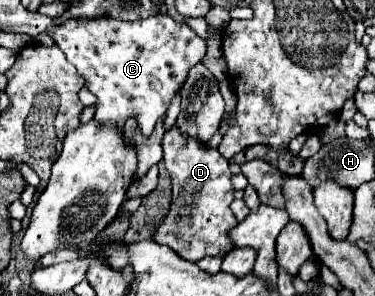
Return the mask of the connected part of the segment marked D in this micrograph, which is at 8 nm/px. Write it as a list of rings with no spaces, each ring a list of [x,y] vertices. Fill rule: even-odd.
[[[176,123],[164,133],[162,139],[164,165],[172,179],[172,207],[162,223],[154,229],[154,241],[158,245],[168,245],[176,255],[186,261],[200,261],[202,257],[224,257],[234,249],[230,231],[238,225],[230,203],[234,201],[234,189],[230,183],[228,161],[204,143],[186,137]],[[200,199],[200,203],[198,203]],[[194,205],[200,205],[198,209]]]

